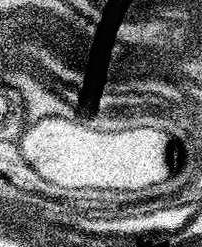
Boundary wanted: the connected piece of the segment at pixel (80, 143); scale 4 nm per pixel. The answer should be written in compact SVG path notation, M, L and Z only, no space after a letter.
M60 117L35 119L31 128L17 141L28 166L48 178L48 182L70 184L70 188L95 188L104 194L108 190L142 190L163 182L172 173L170 146L172 140L166 132L144 130L96 130L89 123L77 124Z

